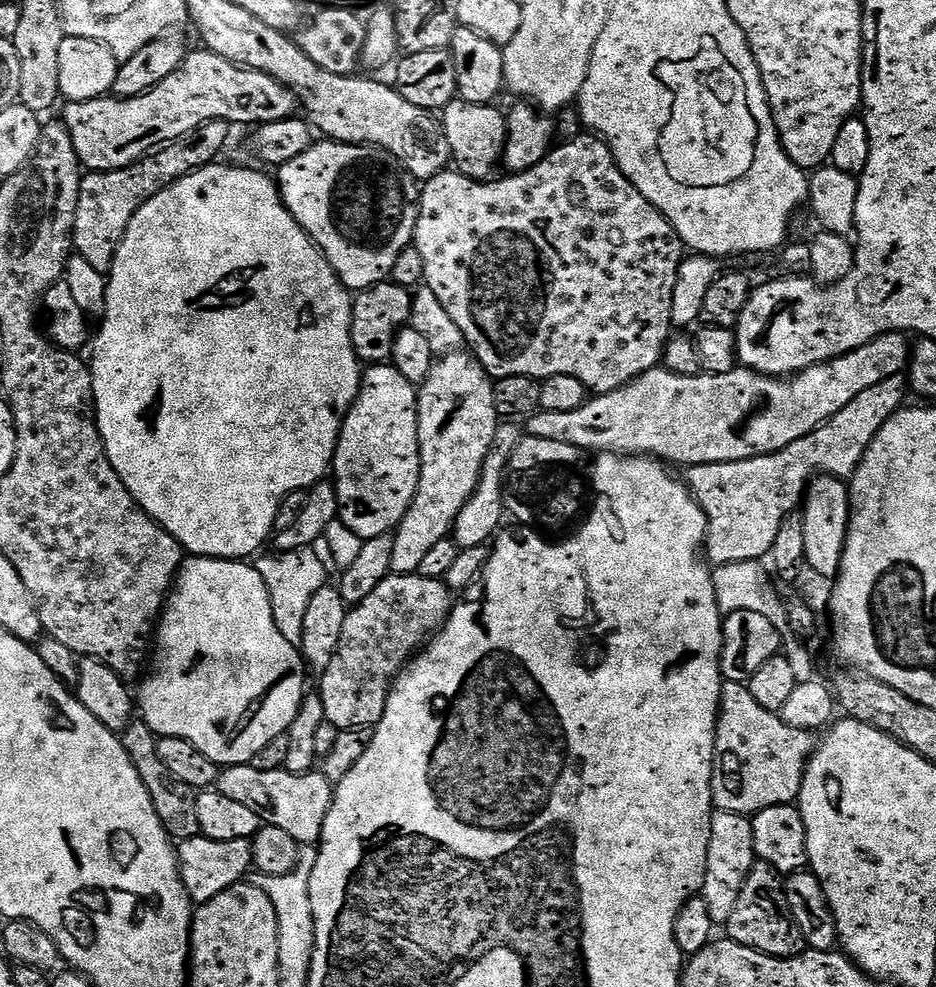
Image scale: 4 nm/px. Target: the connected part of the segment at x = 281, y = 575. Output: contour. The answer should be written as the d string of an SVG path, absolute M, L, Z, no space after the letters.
M315 547L289 552L276 552L272 556L261 555L254 567L262 574L262 582L266 582L266 590L270 594L270 606L274 614L274 622L278 630L282 630L282 638L286 642L299 645L302 638L302 620L306 618L306 609L310 606L310 598L325 587L324 564L316 553Z

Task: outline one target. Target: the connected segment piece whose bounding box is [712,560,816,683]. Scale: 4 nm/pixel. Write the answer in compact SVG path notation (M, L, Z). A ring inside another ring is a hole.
M751 560L750 562L730 562L729 564L719 565L712 572L712 581L718 598L718 606L721 613L727 614L737 612L738 610L754 610L754 614L763 614L771 620L778 620L777 628L781 637L782 654L790 662L793 673L799 683L810 683L815 681L814 674L814 658L805 641L797 638L792 623L789 620L789 614L786 611L785 601L780 601L778 593L772 589L772 584L768 581L769 569L765 567L759 560Z

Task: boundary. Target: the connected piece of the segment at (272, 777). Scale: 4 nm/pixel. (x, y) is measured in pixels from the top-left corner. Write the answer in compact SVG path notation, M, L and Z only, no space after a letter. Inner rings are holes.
M230 764L221 767L215 791L226 794L233 802L254 810L264 824L286 830L301 846L316 844L326 822L326 814L332 805L334 785L319 770L294 775L283 767L274 770L256 770L251 764Z

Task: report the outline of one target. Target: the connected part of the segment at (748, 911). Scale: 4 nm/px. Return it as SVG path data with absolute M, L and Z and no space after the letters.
M757 862L746 878L746 886L742 886L742 894L738 894L738 903L734 906L734 914L730 914L726 925L727 939L738 942L750 950L758 950L767 956L794 956L801 951L800 931L794 922L794 914L790 910L790 902L786 902L784 889L785 877L774 866Z

